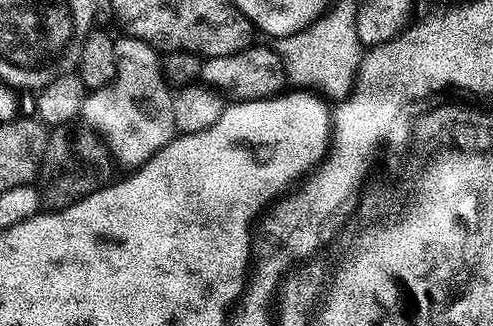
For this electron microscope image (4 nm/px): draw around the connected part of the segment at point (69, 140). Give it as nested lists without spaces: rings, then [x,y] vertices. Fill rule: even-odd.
[[[61,124],[48,131],[45,154],[39,164],[37,177],[39,198],[44,209],[58,210],[73,206],[89,194],[106,188],[112,179],[113,157],[107,151],[106,145],[90,127],[75,127],[71,124]]]

